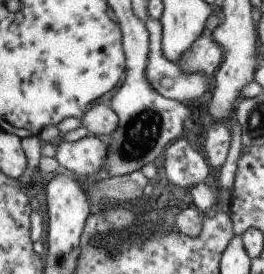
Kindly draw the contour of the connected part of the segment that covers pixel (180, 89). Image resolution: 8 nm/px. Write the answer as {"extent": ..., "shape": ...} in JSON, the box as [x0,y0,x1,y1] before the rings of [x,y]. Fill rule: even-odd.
{"extent":[145,16,213,102],"shape":[[[149,16],[145,19],[149,32],[149,59],[145,67],[145,77],[151,87],[167,99],[187,102],[189,99],[201,99],[212,91],[213,80],[205,73],[185,73],[169,61],[162,52],[162,27],[158,19]]]}

